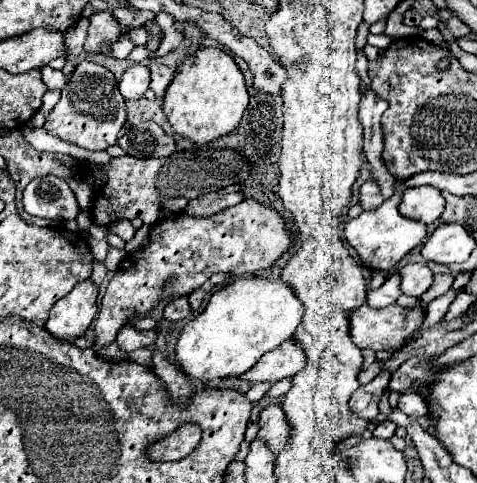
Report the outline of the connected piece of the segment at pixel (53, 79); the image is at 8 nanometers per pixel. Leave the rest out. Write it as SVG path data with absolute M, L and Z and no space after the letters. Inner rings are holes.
M42 66L40 68L40 76L42 76L42 82L48 86L48 90L54 90L54 88L62 88L66 84L66 78L60 70L54 70L50 66Z

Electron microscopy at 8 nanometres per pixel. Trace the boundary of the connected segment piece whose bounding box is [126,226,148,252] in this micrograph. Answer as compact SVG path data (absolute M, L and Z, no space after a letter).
M142 226L140 230L136 230L134 238L130 242L126 242L126 252L134 252L134 250L142 248L146 244L146 238L148 238L148 226Z

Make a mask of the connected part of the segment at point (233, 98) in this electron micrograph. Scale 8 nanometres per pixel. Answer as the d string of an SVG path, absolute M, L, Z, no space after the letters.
M200 48L192 56L188 56L184 62L180 62L174 74L174 80L170 82L162 98L162 110L166 110L166 118L172 124L174 132L196 144L206 144L216 140L218 136L232 132L238 126L238 120L242 118L246 104L248 104L248 90L244 84L244 76L238 70L232 56L218 48Z

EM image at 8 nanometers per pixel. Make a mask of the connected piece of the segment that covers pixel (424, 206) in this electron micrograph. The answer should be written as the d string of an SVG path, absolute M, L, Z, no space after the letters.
M434 186L406 188L398 210L406 218L430 224L440 218L442 210L444 210L444 198L442 198L440 190Z

